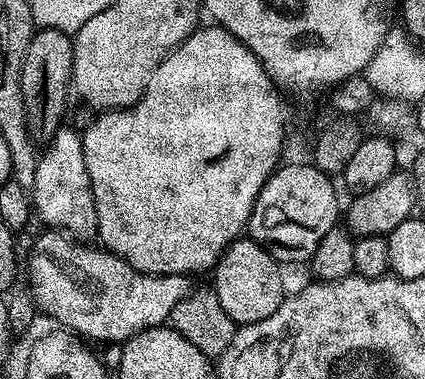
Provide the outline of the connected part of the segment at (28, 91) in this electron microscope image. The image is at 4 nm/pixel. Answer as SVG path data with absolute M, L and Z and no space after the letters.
M35 30L32 41L28 45L28 53L24 53L22 66L22 92L24 93L24 109L30 136L35 144L49 145L56 132L63 126L62 118L67 118L66 102L72 99L72 80L74 78L74 45L71 36L64 31Z

